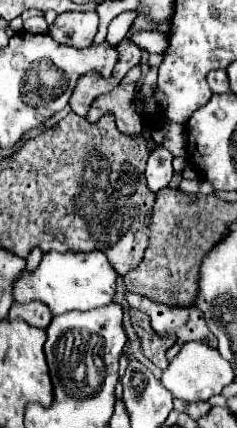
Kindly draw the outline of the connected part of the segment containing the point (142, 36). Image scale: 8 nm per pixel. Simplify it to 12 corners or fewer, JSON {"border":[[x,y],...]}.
{"border":[[138,30],[128,36],[148,54],[166,52],[166,34]]}

